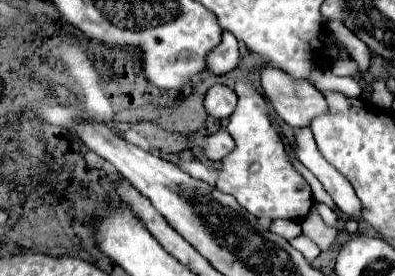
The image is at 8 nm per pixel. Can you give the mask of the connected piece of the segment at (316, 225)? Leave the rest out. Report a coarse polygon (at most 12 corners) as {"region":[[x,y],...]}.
{"region":[[316,204],[301,222],[302,233],[326,250],[338,230],[324,223]]}

